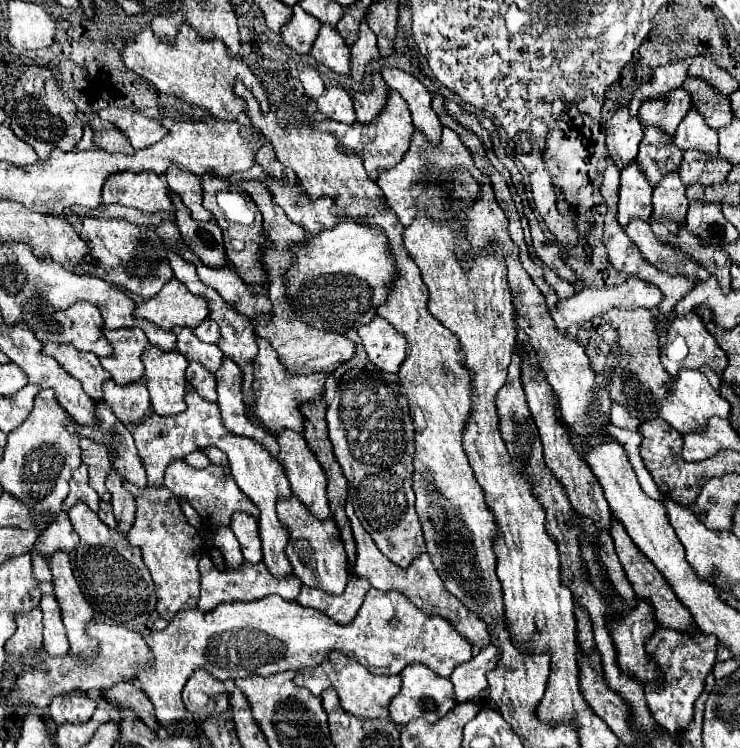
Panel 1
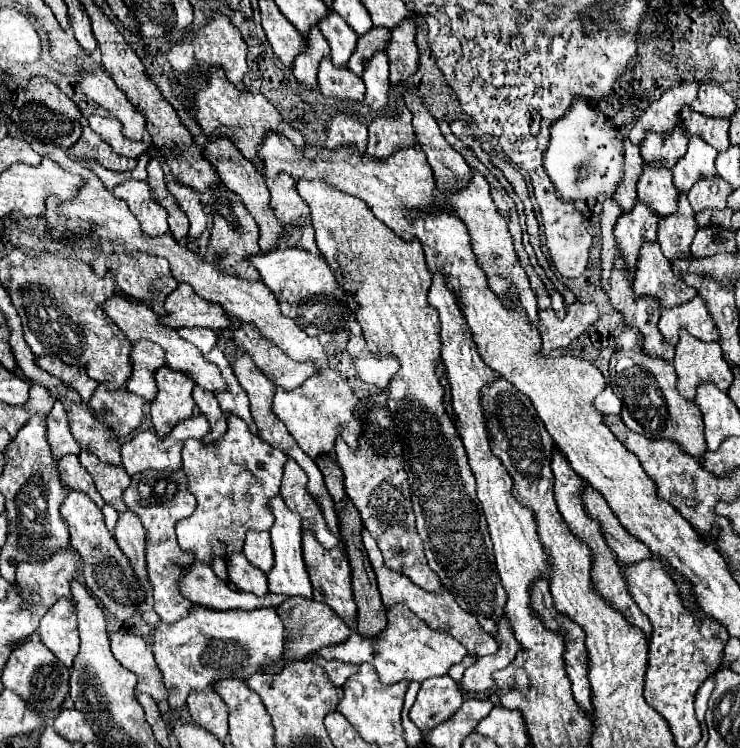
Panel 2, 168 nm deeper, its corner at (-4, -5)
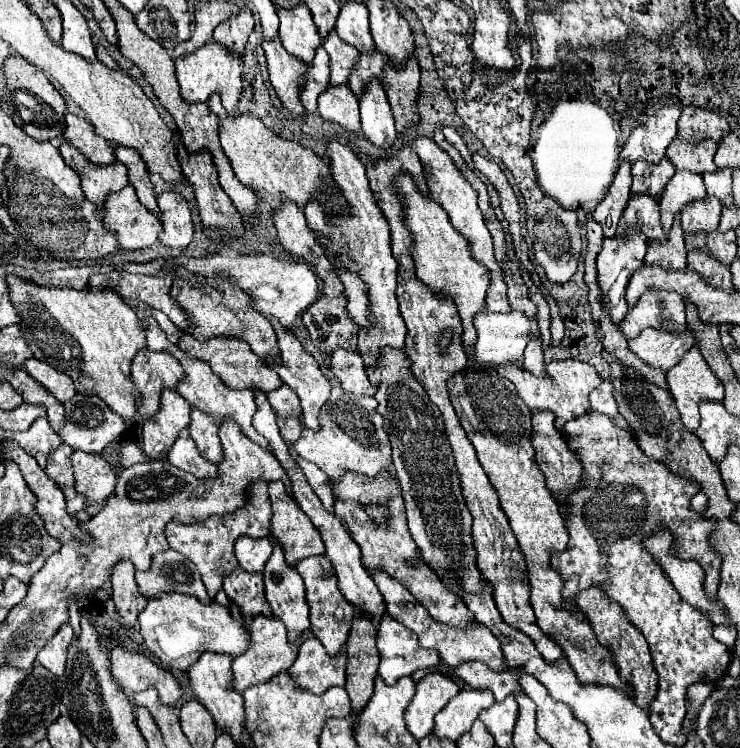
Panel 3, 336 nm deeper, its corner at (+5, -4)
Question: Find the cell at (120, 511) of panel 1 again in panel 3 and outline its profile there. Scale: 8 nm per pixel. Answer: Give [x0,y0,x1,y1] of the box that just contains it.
[111,561,147,629]

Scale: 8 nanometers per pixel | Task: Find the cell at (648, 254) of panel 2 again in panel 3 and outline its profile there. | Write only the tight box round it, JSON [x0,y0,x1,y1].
[621,291,687,339]

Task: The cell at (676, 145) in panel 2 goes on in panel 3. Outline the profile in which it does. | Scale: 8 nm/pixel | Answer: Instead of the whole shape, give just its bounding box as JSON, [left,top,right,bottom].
[631,159,675,199]

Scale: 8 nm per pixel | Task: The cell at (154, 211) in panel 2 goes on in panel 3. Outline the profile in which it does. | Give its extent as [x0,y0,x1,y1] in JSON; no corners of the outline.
[103,185,163,251]

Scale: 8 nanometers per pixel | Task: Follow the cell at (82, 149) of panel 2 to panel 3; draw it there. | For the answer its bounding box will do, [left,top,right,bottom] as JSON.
[59,143,129,205]

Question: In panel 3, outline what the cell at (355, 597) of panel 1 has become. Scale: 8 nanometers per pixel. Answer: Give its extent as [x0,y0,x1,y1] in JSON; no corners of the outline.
[231,617,313,693]

